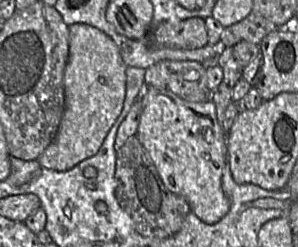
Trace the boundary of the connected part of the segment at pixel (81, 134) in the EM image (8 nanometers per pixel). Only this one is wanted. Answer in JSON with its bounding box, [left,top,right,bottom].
[37,24,126,172]

